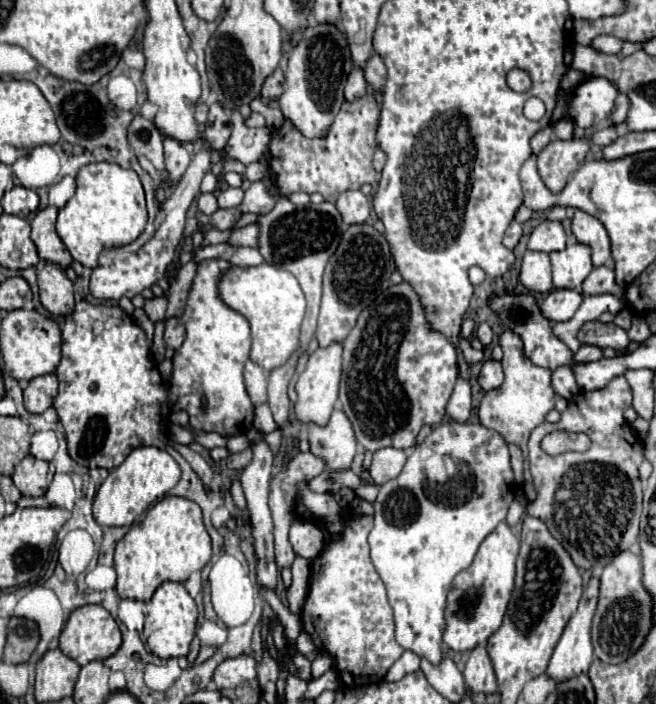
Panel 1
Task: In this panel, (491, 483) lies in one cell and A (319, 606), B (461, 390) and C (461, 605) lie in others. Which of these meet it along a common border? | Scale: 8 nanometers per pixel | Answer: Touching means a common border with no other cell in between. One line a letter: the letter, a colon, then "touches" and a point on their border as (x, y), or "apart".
A: touches (384, 586)
B: touches (458, 421)
C: touches (455, 576)

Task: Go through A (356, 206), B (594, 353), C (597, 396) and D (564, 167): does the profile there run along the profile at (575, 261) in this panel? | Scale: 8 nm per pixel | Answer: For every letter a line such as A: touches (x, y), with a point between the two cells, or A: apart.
A: apart
B: apart
C: apart
D: apart

